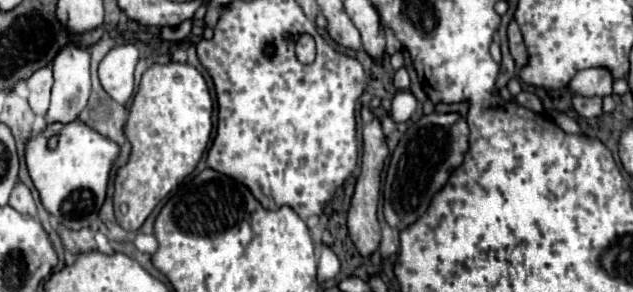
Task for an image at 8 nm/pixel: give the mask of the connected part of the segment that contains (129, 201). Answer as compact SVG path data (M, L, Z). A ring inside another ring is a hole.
M181 62L153 64L143 72L139 92L133 98L129 120L125 124L125 136L131 142L131 158L123 168L117 170L115 178L115 218L125 230L137 232L145 222L145 218L153 212L153 208L195 170L211 138L213 130L211 114L213 114L213 100L207 82L201 76L201 72L191 64L181 64Z

